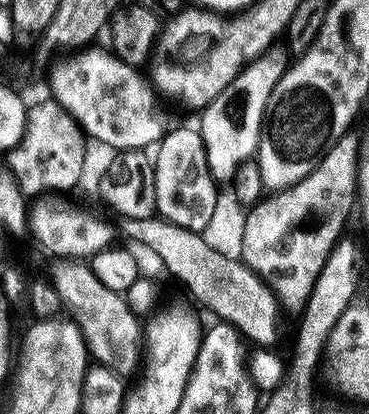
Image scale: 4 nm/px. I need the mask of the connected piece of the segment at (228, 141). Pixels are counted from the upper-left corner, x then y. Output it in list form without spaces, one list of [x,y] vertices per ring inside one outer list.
[[[276,43],[259,57],[248,60],[244,64],[243,70],[233,79],[233,83],[229,83],[229,87],[225,87],[225,91],[221,91],[221,95],[217,95],[217,99],[213,99],[206,109],[202,110],[203,125],[201,124],[201,132],[203,146],[207,152],[211,178],[216,183],[223,183],[223,181],[227,181],[227,183],[234,182],[235,172],[241,162],[252,160],[256,156],[259,137],[263,134],[263,119],[267,116],[267,104],[287,68],[289,68],[288,50],[282,44]]]

